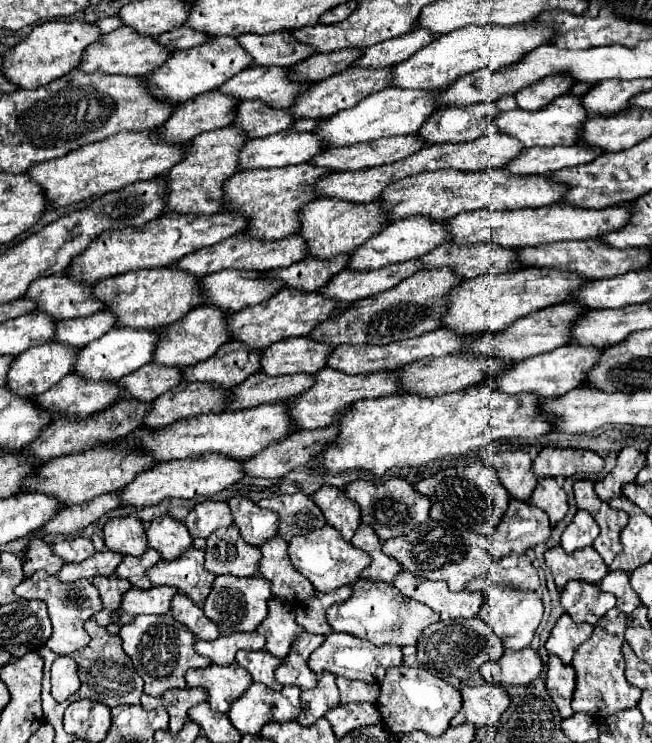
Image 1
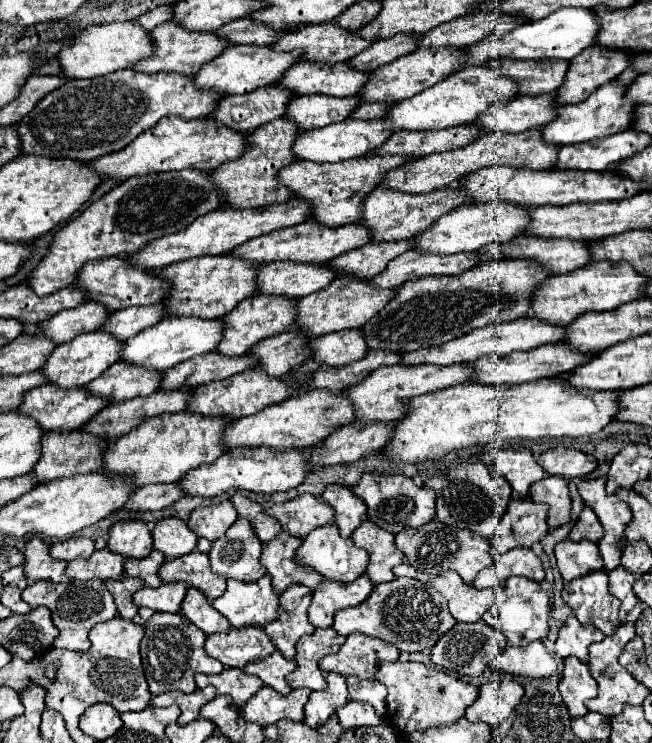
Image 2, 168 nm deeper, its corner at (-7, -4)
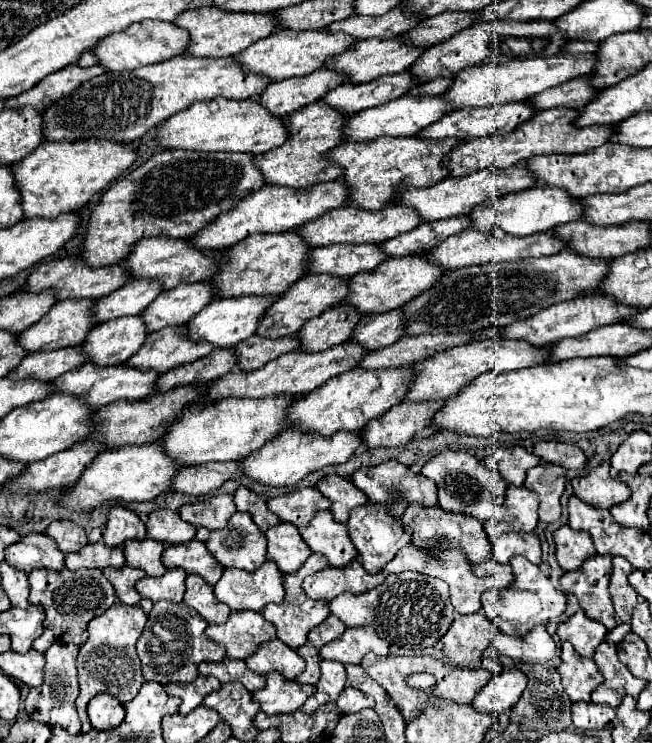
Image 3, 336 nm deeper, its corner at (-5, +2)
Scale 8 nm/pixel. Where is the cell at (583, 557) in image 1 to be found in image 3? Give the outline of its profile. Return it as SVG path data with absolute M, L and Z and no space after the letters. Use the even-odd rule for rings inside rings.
M569 525L559 527L553 533L557 545L557 563L563 571L575 571L587 559L597 555L591 535L583 531L573 531Z

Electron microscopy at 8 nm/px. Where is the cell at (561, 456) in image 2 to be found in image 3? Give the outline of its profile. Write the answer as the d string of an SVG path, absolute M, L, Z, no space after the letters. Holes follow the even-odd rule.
M543 441L537 443L533 453L543 459L545 463L553 463L553 465L561 465L563 469L585 469L587 465L587 457L585 453L577 447L577 445L569 445L569 443L559 443L559 441Z

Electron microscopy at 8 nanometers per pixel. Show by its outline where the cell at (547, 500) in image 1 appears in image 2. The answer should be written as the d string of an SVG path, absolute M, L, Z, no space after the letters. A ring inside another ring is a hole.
M545 477L537 483L533 483L529 493L531 493L533 501L545 503L549 507L549 513L547 513L549 527L559 527L559 525L569 521L571 499L569 499L569 489L567 489L565 479Z

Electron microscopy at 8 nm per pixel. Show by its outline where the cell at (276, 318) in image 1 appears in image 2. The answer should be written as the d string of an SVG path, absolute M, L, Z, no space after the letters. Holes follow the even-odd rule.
M341 275L323 291L311 293L297 301L299 317L295 325L301 331L309 333L311 337L321 337L325 333L341 331L341 329L357 329L363 327L371 317L375 317L395 295L397 289L379 289L379 287L371 287L367 279L357 279L355 275Z

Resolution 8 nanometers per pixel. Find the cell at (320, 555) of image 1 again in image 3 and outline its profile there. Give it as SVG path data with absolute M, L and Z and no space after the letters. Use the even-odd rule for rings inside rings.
M329 511L317 513L301 535L313 553L327 557L329 567L347 567L357 559L357 549L349 539L347 525L337 523Z

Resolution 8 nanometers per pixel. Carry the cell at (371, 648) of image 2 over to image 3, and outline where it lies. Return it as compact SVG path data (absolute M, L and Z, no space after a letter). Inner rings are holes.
M347 629L341 639L327 643L319 649L321 659L335 659L343 665L347 663L361 663L361 657L365 653L377 653L377 655L389 655L389 643L379 639L375 629Z

